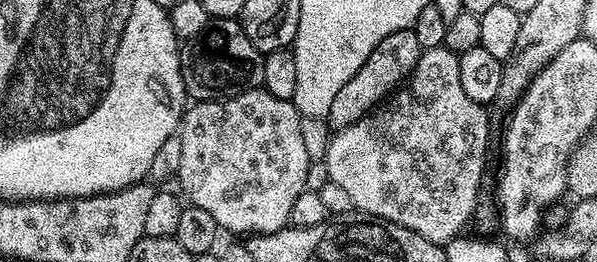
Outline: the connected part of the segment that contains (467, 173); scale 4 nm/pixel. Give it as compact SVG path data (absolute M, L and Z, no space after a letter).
M441 46L438 48L423 49L418 62L414 66L414 70L408 75L408 79L403 84L399 85L383 103L366 113L361 120L339 129L333 135L328 152L324 155L322 161L328 167L329 181L338 183L350 194L350 202L357 213L363 214L368 218L389 220L406 230L414 230L418 234L422 234L422 238L426 238L430 242L441 246L447 245L449 240L455 240L457 236L461 235L467 229L464 228L467 224L469 226L473 223L476 215L476 207L482 200L480 187L484 184L484 171L488 168L489 109L483 104L474 102L474 98L467 96L466 89L462 87L462 77L458 75L459 65L459 55L451 52L448 48Z

